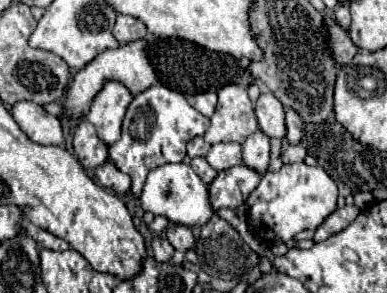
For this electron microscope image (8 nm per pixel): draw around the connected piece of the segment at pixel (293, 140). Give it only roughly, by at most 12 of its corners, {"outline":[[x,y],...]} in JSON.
{"outline":[[286,109],[286,139],[298,145],[304,123],[294,109]]}

